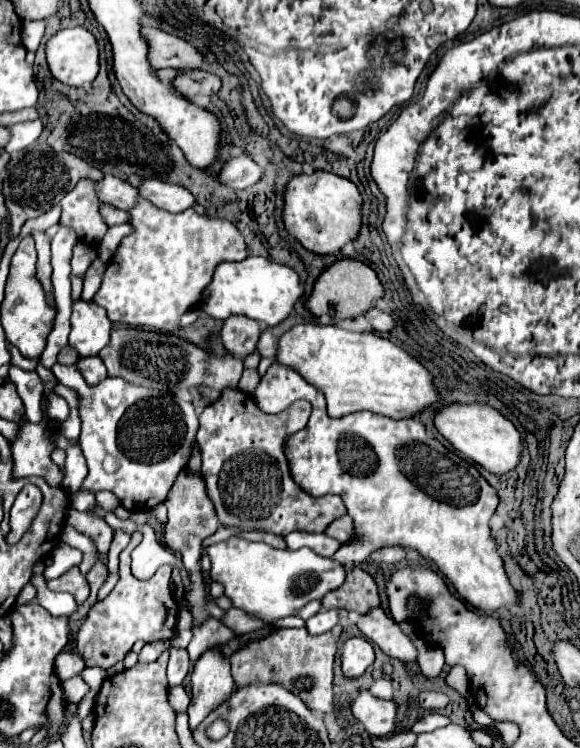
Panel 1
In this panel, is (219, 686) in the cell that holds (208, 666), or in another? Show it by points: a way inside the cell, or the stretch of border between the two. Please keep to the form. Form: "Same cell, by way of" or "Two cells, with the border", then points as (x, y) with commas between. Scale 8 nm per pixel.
Same cell, by way of (219, 675)

